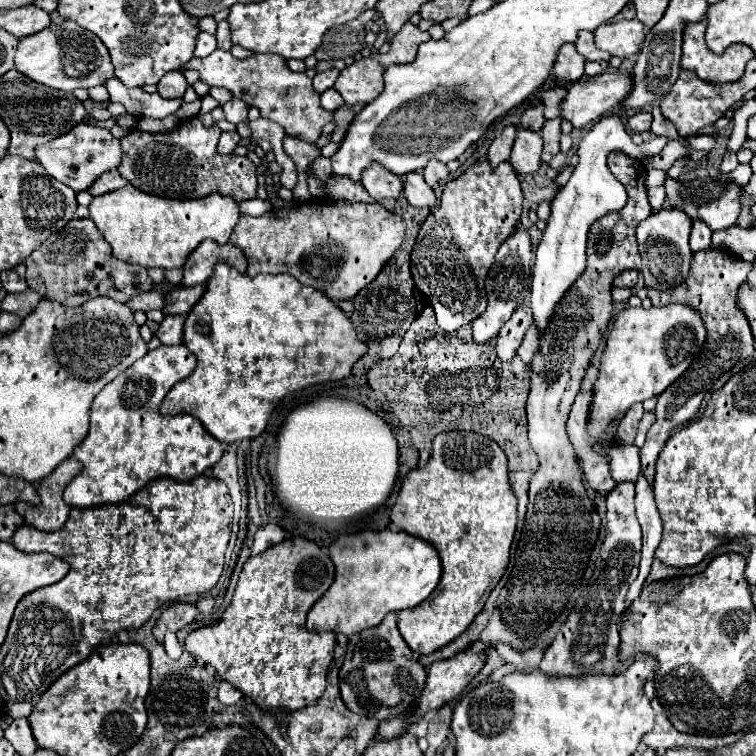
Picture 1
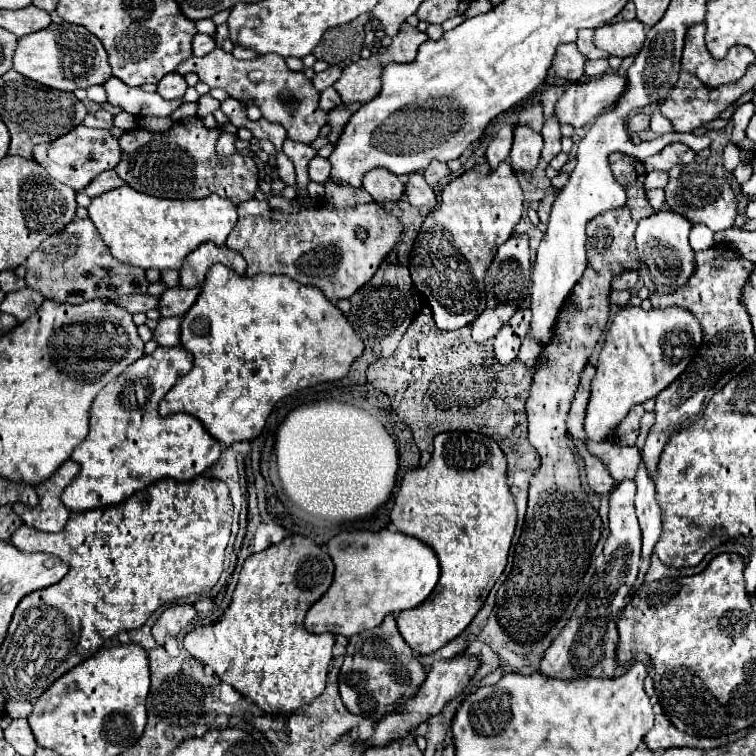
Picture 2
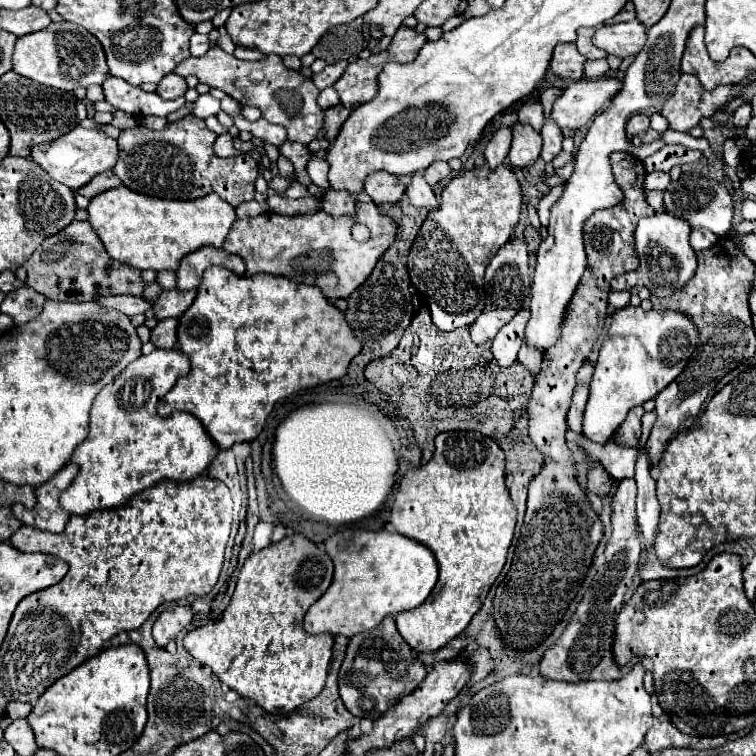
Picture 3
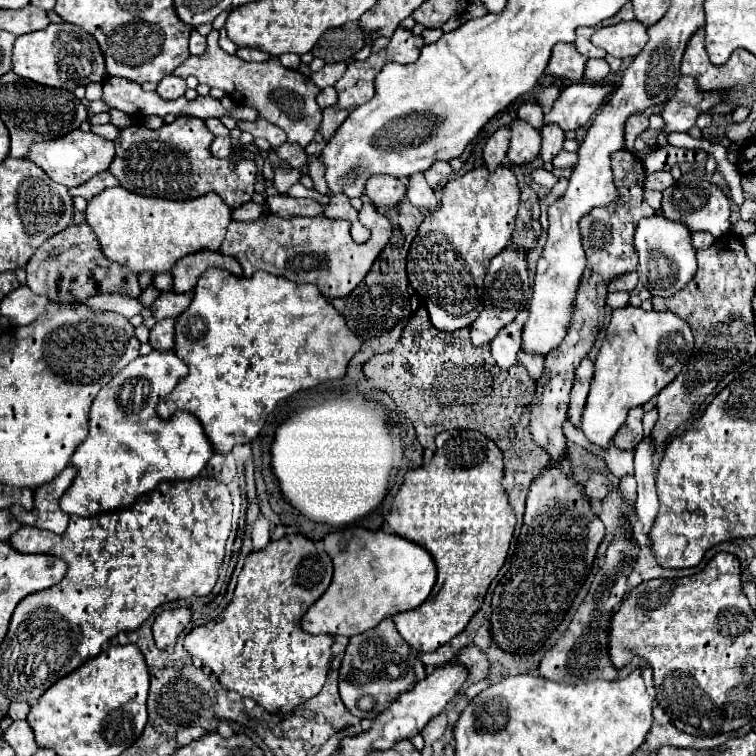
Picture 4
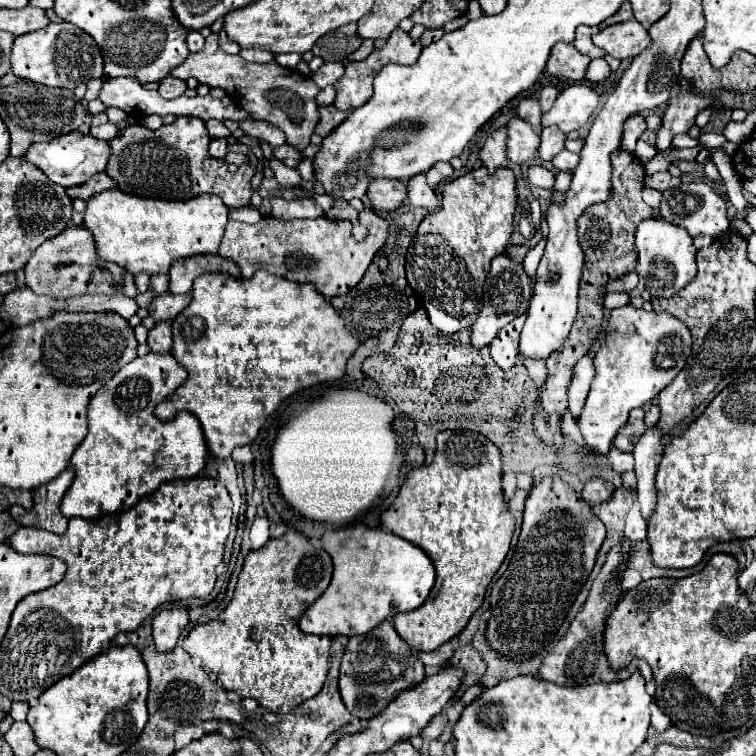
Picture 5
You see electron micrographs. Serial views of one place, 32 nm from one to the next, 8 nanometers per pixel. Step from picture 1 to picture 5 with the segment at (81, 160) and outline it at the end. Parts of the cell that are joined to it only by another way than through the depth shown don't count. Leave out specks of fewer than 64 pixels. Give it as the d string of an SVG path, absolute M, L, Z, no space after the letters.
M76 130L76 132L70 132L70 134L58 136L56 140L50 140L50 142L32 144L32 148L26 154L26 160L36 164L56 184L68 188L68 186L80 186L86 180L90 180L94 174L104 172L110 156L112 156L110 142L98 140L90 134L82 134L82 132Z

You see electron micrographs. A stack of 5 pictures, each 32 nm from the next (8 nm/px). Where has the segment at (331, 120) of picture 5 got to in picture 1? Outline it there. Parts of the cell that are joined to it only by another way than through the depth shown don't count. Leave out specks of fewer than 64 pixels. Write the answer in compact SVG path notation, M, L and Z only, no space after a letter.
M344 106L340 110L334 112L334 122L336 122L336 130L332 134L332 142L340 142L344 140L344 132L348 132L348 126L352 124L352 120L356 118L356 114L362 110L364 106Z

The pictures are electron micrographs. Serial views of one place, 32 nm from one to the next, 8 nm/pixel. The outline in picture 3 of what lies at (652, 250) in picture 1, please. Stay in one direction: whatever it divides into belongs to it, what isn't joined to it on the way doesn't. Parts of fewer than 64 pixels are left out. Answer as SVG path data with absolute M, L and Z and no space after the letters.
M658 212L654 216L642 218L636 228L636 252L640 258L638 278L640 282L656 296L670 296L678 288L682 288L696 272L696 252L688 244L690 224L678 216L668 212Z

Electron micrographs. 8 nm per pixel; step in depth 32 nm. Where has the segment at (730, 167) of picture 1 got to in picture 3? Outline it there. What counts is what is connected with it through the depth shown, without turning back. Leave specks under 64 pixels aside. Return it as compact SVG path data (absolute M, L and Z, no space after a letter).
M727 139L724 144L723 158L725 163L731 167L737 167L741 163L741 150L736 146L733 139Z

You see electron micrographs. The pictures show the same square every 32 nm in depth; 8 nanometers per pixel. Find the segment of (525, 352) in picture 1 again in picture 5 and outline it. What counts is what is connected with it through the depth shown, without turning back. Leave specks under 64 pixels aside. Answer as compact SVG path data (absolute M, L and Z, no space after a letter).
M522 358L522 364L526 366L530 378L536 382L538 388L542 388L542 382L544 382L544 374L546 374L546 362L544 360L538 360L538 358Z

